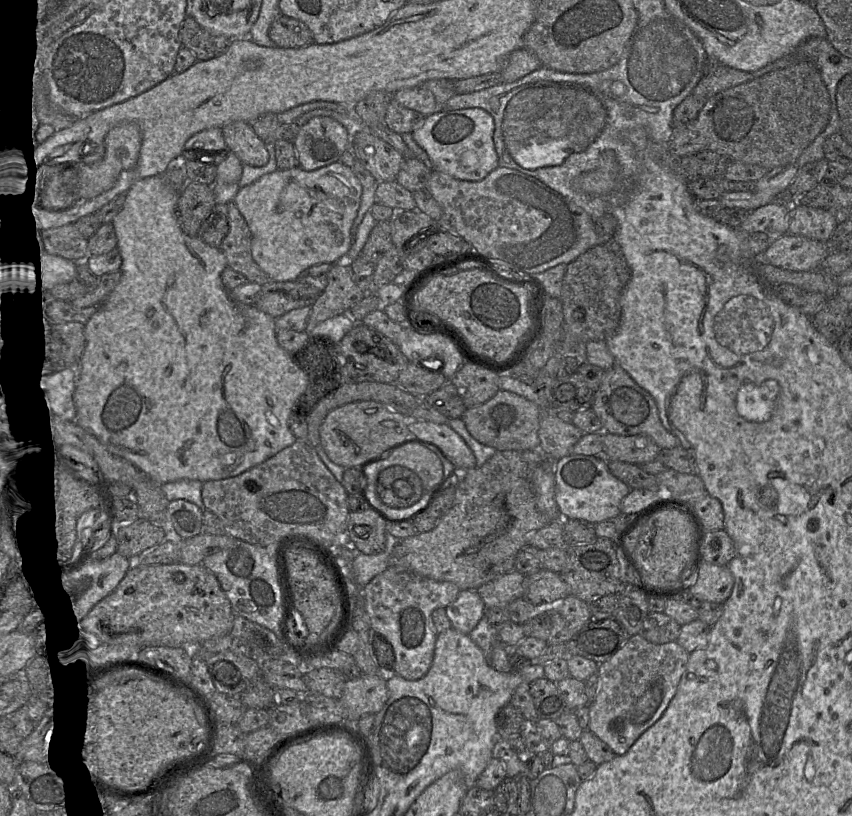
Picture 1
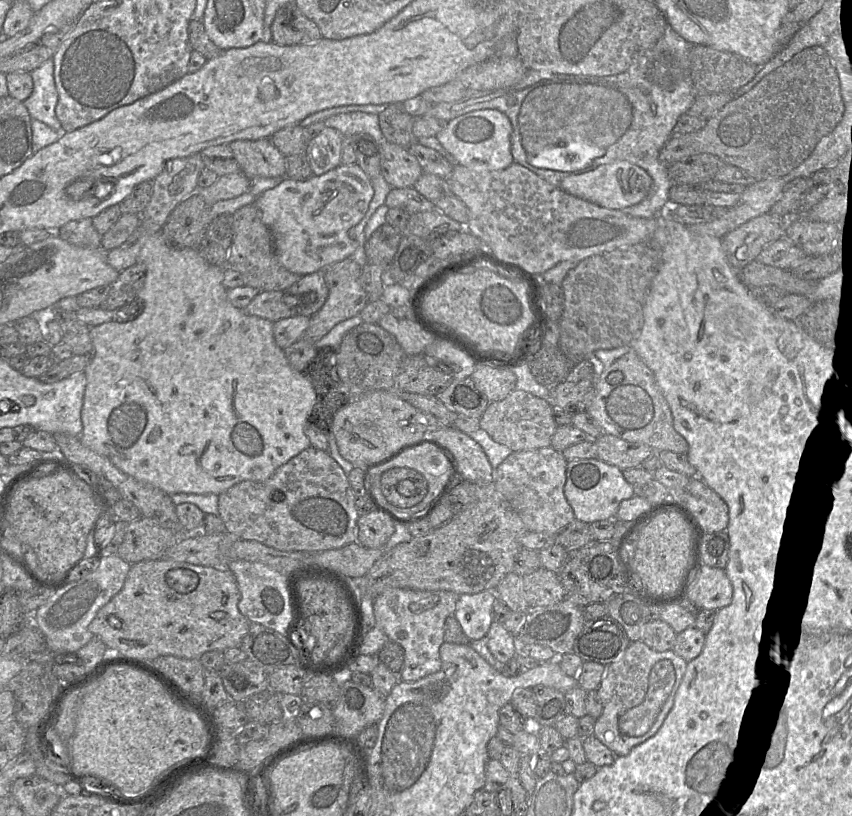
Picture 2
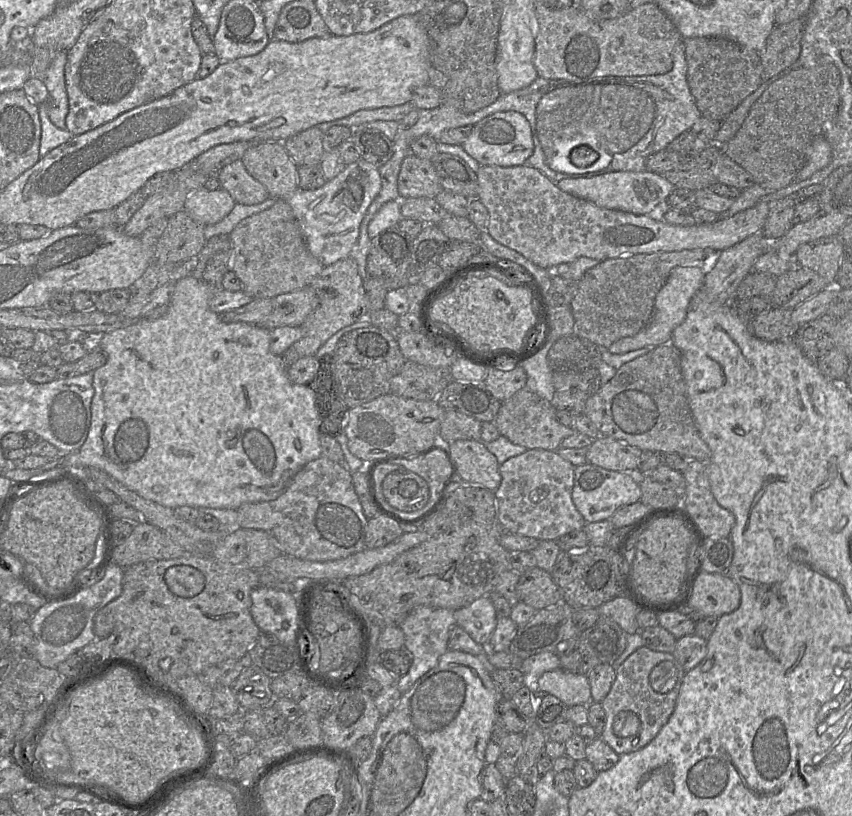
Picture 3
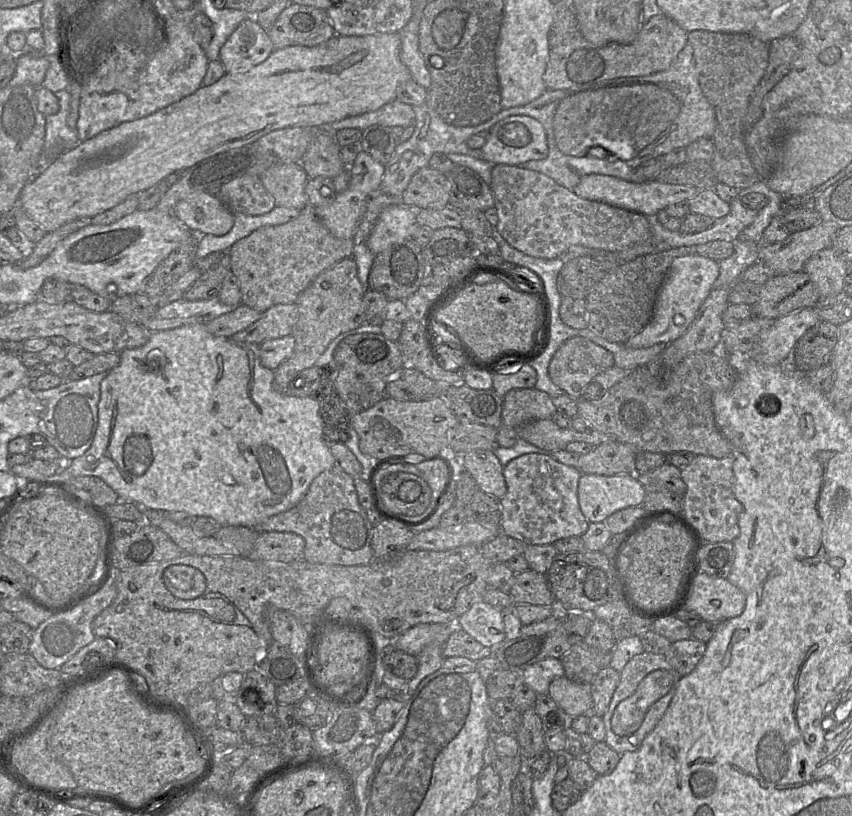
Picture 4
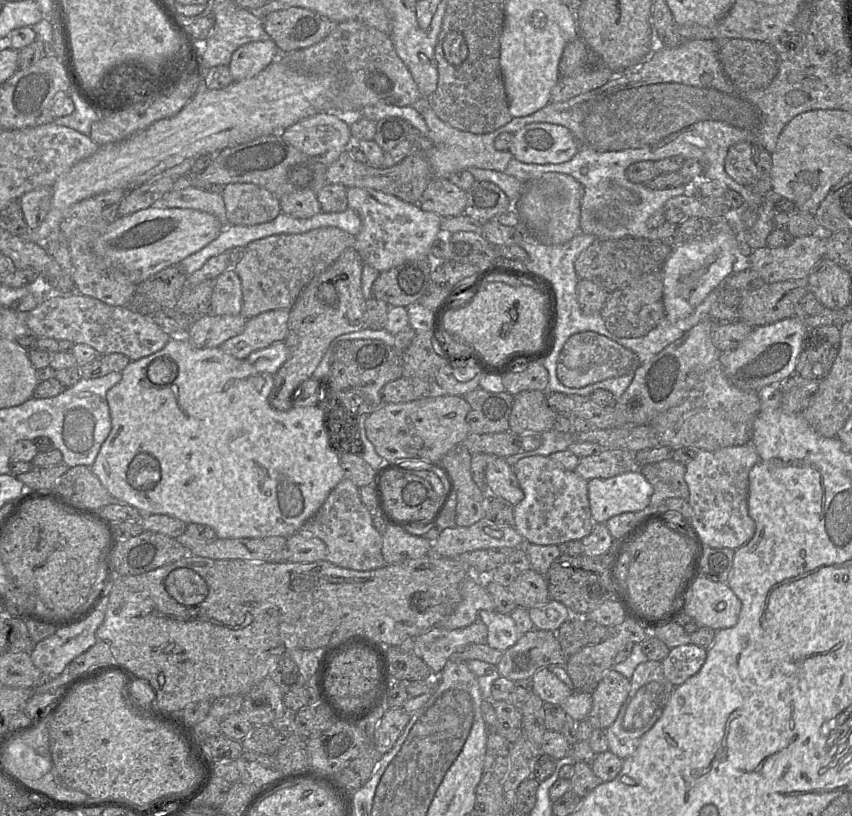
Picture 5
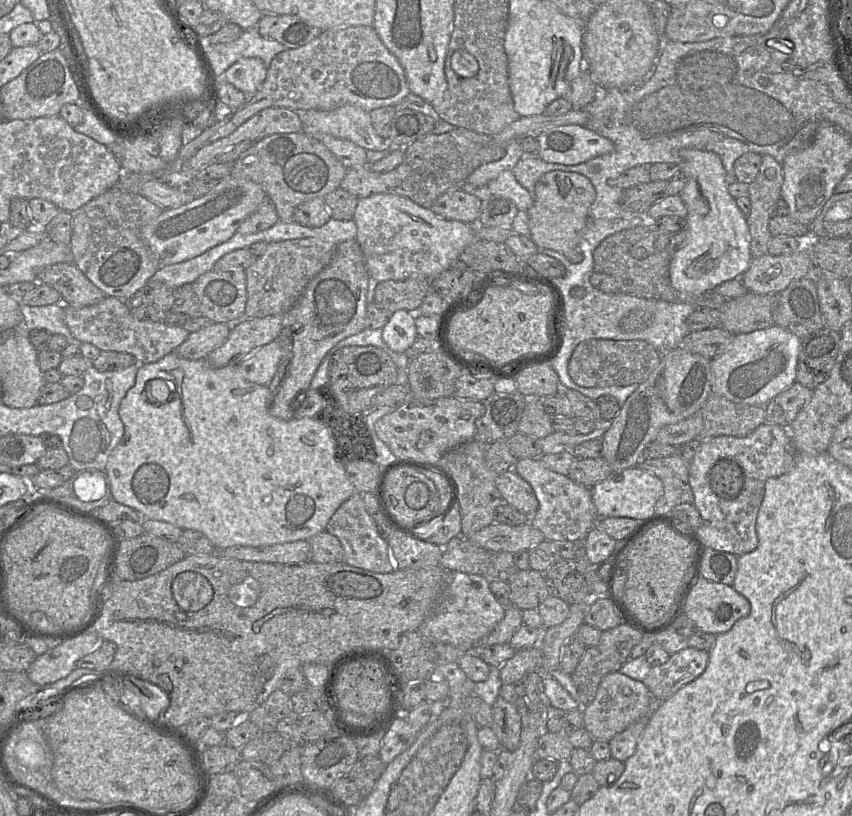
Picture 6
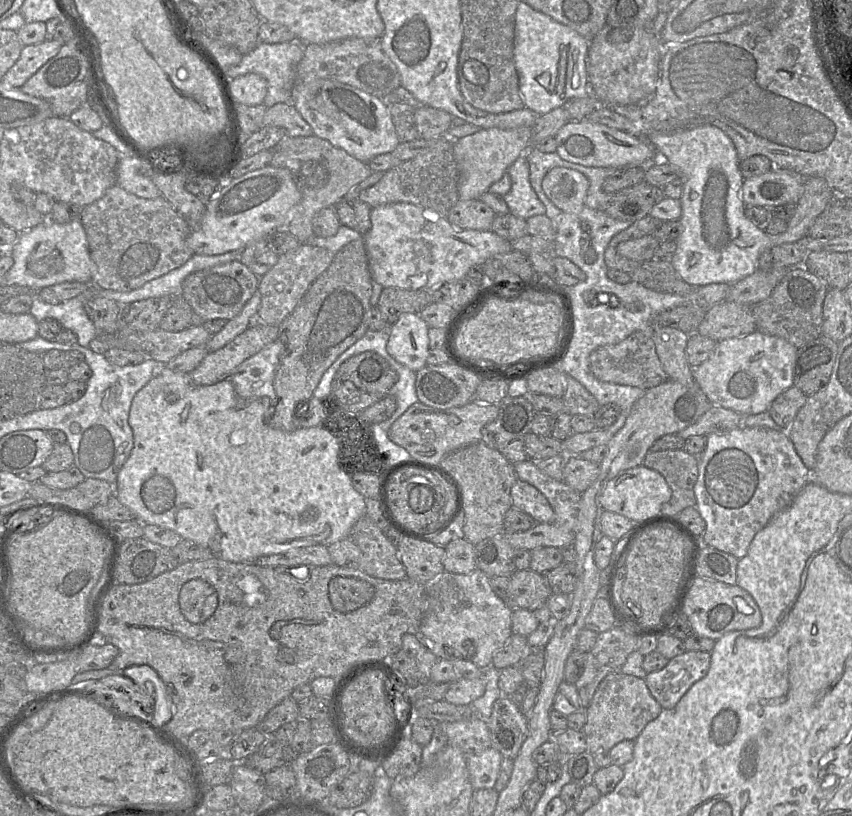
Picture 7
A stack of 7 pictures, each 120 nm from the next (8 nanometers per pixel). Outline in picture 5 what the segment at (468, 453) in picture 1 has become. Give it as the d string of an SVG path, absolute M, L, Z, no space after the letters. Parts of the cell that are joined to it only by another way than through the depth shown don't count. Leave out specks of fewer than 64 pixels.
M493 457L485 470L486 489L489 495L515 506L524 498L517 477L505 458Z

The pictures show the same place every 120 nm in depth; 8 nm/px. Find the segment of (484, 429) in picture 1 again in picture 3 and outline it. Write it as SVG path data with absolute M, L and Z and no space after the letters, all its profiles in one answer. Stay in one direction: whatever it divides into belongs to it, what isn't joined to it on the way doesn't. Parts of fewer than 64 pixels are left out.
M511 397L507 401L501 401L499 411L492 421L501 436L506 437L510 442L523 446L527 449L544 449L557 451L561 442L568 436L576 433L573 427L566 427L555 418L556 409L549 401L540 399L532 405L519 404Z

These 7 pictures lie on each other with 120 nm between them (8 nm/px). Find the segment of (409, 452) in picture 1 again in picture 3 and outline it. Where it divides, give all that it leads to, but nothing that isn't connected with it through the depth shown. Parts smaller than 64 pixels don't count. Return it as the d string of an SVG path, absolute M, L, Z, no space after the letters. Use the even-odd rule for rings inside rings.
M438 450L429 453L425 457L399 460L394 463L382 464L374 472L376 495L386 510L405 519L414 519L423 515L434 505L449 473L450 465L444 453ZM398 469L409 470L427 482L430 489L430 498L421 510L414 512L402 512L393 508L386 502L382 493L382 481L387 474Z

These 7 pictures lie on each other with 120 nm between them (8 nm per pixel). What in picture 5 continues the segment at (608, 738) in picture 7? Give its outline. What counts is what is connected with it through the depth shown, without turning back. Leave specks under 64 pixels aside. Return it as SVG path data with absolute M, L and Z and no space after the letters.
M615 670L607 671L592 693L592 708L587 720L594 729L606 730L615 721L630 691L630 680Z

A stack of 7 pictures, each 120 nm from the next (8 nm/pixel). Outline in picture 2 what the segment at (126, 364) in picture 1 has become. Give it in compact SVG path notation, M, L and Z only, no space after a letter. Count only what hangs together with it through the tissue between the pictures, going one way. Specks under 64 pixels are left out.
M157 232L147 237L145 242L142 245L141 251L137 258L138 263L142 263L146 268L146 275L143 287L139 291L137 295L137 299L139 299L143 304L142 312L133 320L128 322L106 322L94 327L91 327L89 330L89 335L91 339L91 343L93 346L93 351L91 355L91 361L88 366L84 370L84 374L86 376L87 384L85 387L84 397L83 397L83 406L81 409L81 419L83 424L83 431L80 435L80 440L82 444L94 452L108 458L119 470L124 472L125 474L135 478L138 481L145 482L151 484L168 495L172 495L175 493L193 493L193 494L216 494L220 495L221 493L228 490L233 485L245 481L265 481L270 478L274 472L283 464L288 462L291 458L299 454L304 449L311 446L308 437L304 432L304 428L308 422L308 418L312 412L313 406L316 401L315 390L309 380L309 378L305 375L304 372L296 371L288 362L285 357L284 350L280 348L274 339L273 334L273 322L268 319L264 319L258 316L247 315L243 309L239 309L233 306L227 298L227 289L223 285L223 271L224 267L216 266L209 264L198 252L198 249L193 248L183 248L177 249L170 247L162 236L161 232Z

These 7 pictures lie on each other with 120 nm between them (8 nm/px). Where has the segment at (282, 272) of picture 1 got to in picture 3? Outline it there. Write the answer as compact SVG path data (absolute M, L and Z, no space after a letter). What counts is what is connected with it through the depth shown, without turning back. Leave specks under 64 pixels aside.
M360 158L356 162L346 165L341 173L328 180L322 187L315 190L304 190L298 187L283 200L291 206L310 253L324 266L328 266L351 255L358 240L360 224L380 190L379 168Z

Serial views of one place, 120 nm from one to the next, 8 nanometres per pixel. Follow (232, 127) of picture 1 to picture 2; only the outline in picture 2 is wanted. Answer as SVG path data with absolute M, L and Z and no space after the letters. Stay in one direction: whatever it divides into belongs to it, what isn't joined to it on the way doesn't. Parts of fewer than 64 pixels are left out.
M270 139L236 140L228 146L248 179L286 177L285 156Z

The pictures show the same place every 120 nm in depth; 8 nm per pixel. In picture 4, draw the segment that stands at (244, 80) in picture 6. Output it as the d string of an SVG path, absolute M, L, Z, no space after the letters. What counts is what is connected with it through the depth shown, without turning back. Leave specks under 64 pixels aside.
M254 17L243 20L220 50L219 60L228 74L243 73L264 62L275 50L267 32Z

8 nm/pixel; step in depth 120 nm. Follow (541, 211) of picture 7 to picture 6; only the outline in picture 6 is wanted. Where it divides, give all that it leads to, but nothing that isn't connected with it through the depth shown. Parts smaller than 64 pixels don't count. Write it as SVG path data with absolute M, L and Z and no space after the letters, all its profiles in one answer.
M505 170L486 185L492 195L511 200L519 211L527 211L533 204L533 196L515 178L512 170Z

